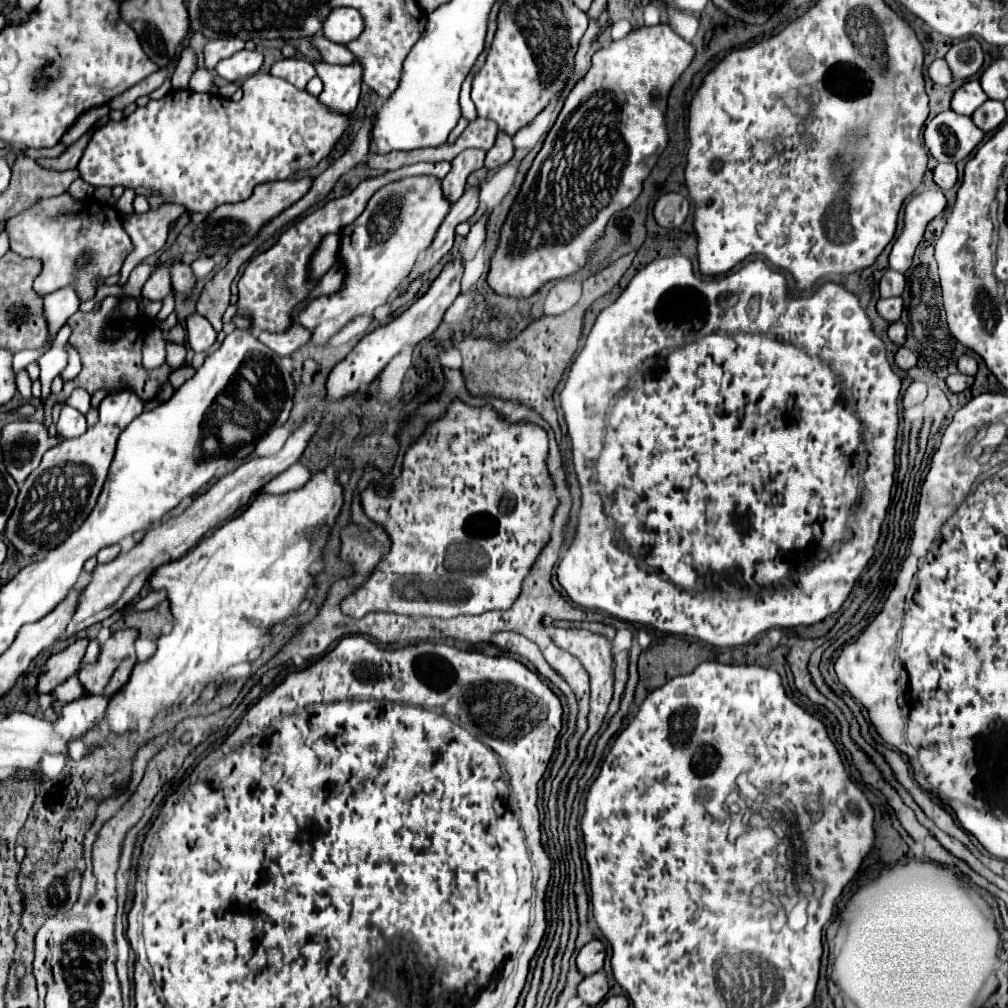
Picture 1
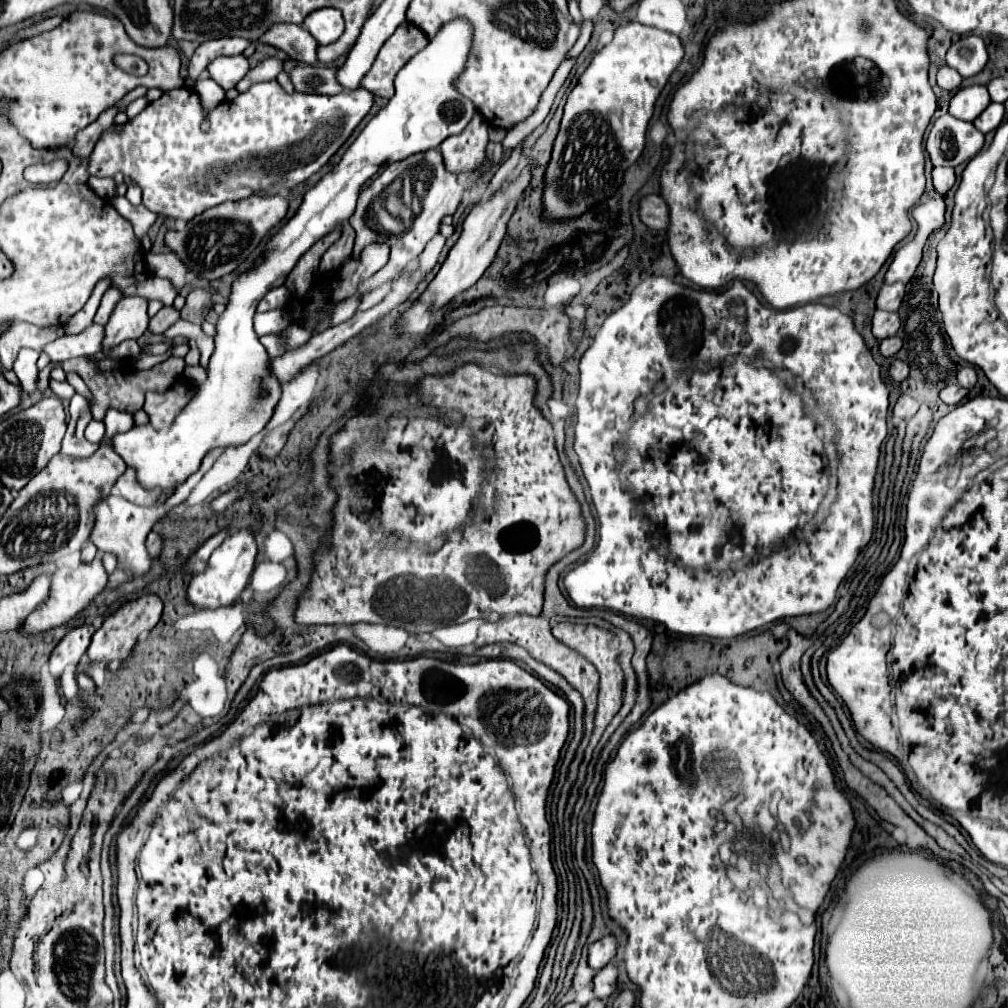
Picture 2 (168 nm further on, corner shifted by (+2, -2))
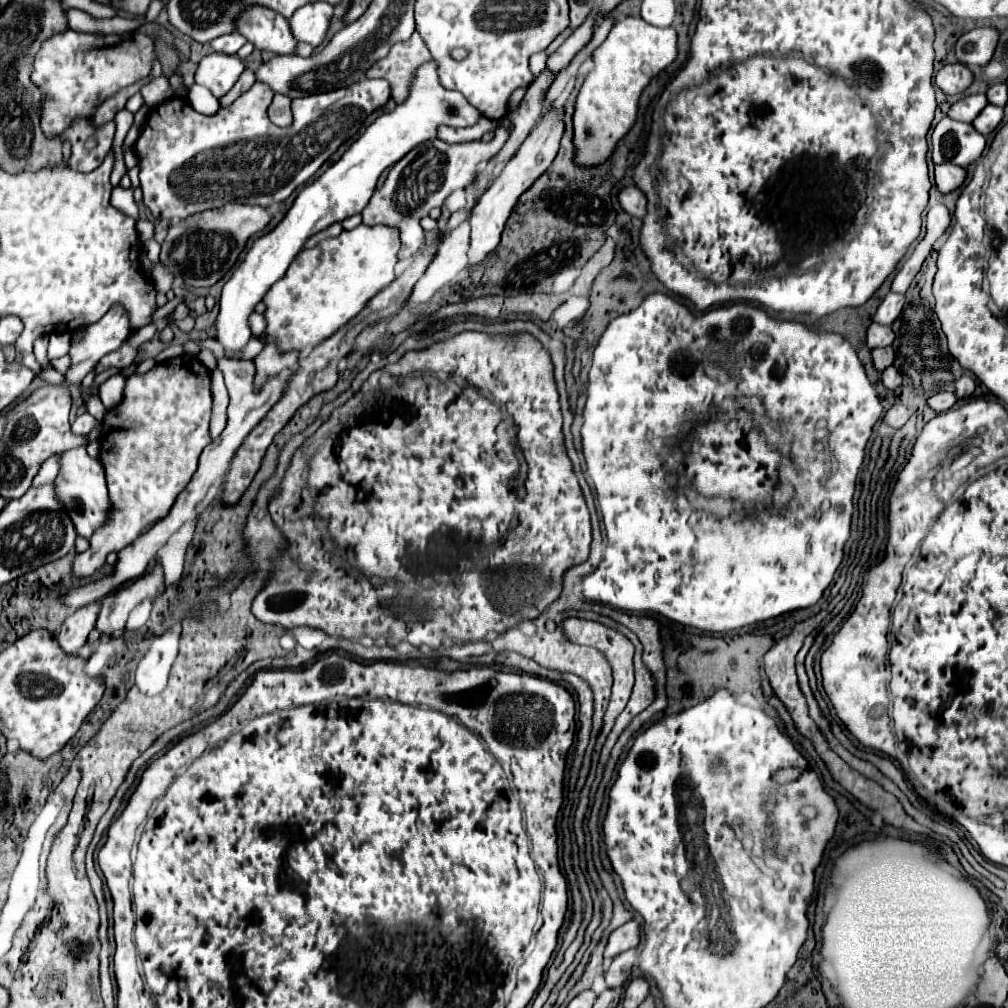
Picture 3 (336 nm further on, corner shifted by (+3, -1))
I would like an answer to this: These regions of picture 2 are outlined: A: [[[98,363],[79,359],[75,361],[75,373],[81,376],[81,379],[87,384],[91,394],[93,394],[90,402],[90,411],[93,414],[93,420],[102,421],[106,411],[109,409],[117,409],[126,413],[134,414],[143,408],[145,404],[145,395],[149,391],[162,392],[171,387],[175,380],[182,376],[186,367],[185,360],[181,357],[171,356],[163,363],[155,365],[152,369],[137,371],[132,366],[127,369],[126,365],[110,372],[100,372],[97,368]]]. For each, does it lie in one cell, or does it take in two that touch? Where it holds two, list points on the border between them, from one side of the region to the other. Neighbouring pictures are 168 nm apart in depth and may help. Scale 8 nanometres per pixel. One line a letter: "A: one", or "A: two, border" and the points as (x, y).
A: one

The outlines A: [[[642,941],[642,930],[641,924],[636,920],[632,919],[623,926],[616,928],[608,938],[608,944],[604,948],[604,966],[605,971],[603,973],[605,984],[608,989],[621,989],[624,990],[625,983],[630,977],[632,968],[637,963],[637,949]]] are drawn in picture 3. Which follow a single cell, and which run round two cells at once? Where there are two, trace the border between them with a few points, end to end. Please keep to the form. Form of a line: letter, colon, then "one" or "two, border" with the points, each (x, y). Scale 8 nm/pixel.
A: two, border (636, 949), (628, 948), (622, 951), (606, 966)

